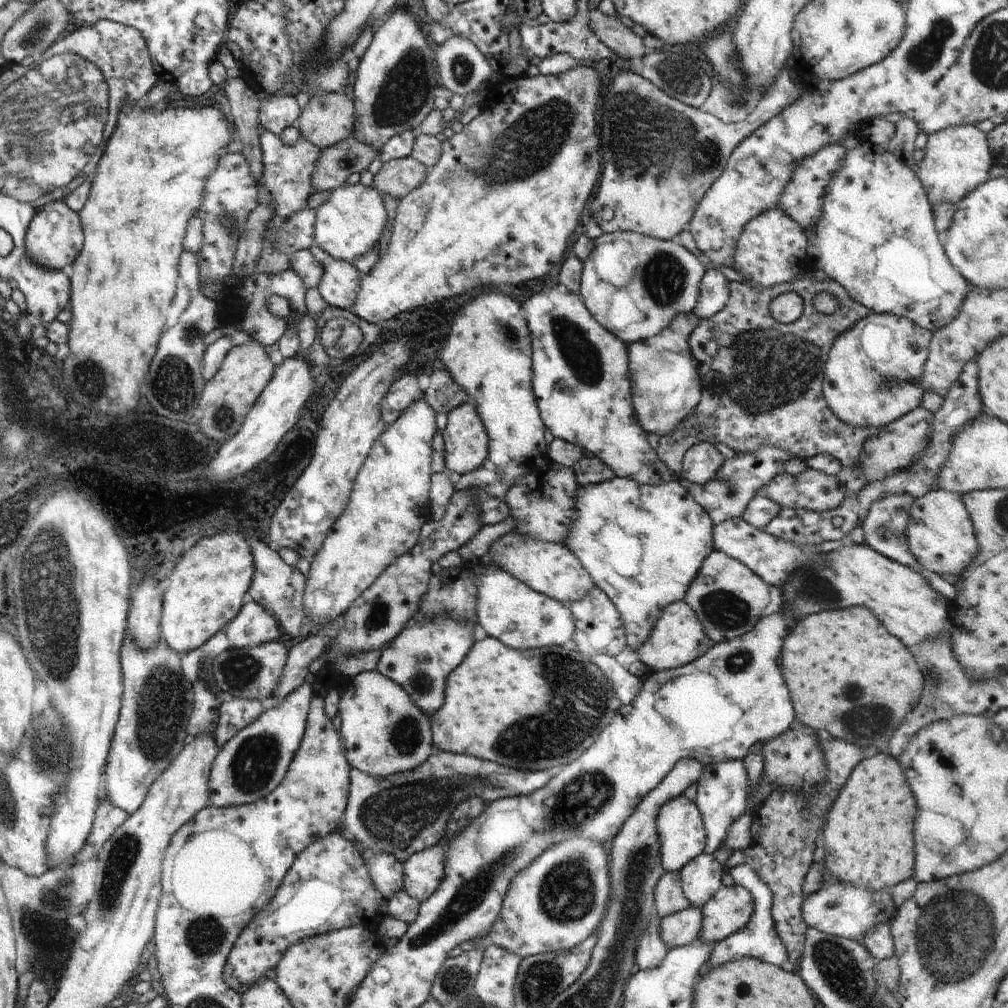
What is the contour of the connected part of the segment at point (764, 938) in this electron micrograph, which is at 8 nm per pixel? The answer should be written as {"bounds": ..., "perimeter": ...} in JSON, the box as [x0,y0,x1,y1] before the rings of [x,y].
{"bounds":[696,865,788,980],"perimeter":[[[736,865],[727,871],[731,874],[736,884],[743,886],[750,891],[755,906],[754,912],[752,913],[748,924],[746,924],[742,930],[727,936],[720,942],[712,944],[710,958],[699,968],[699,976],[696,980],[705,973],[710,972],[713,968],[726,964],[728,961],[739,961],[742,957],[758,959],[762,962],[779,967],[788,960],[787,950],[778,936],[774,926],[774,919],[772,918],[771,910],[773,896],[771,890],[764,882],[762,882],[762,879],[756,874],[756,871],[752,870],[748,865]]]}

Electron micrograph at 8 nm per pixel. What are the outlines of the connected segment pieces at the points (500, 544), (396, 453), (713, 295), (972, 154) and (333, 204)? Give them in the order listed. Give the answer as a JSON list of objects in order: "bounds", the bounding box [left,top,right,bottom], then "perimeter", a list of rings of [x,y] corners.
[{"bounds":[486,532,595,604],"perimeter":[[[511,532],[496,539],[486,555],[492,564],[521,580],[536,592],[562,604],[581,601],[595,587],[594,581],[575,554],[564,543],[535,541]]]},{"bounds":[303,397,439,628],"perimeter":[[[419,397],[372,445],[368,458],[358,471],[344,512],[334,522],[320,550],[309,559],[310,570],[305,576],[307,579],[303,605],[305,615],[308,615],[318,628],[330,621],[339,621],[348,606],[367,588],[370,588],[390,564],[412,550],[420,540],[419,532],[422,525],[431,520],[429,492],[431,476],[434,474],[431,467],[434,462],[431,444],[434,435],[439,432],[436,426],[436,415],[435,410],[425,399]]]},{"bounds":[690,270,730,320],"perimeter":[[[708,270],[699,286],[698,304],[690,312],[694,312],[700,320],[720,312],[729,299],[730,283],[720,271]]]},{"bounds":[915,125,992,208],"perimeter":[[[975,125],[948,127],[943,131],[927,135],[921,146],[924,151],[922,160],[915,162],[915,175],[925,188],[932,208],[938,203],[955,204],[975,190],[978,185],[990,180],[992,164],[987,136]]]},{"bounds":[315,183,388,264],"perimeter":[[[361,183],[334,190],[329,201],[316,209],[315,244],[332,258],[352,264],[355,258],[378,249],[388,218],[381,195],[376,188]]]}]

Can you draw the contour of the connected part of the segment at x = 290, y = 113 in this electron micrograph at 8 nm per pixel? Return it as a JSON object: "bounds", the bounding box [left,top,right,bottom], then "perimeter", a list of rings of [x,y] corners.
{"bounds":[259,95,301,136],"perimeter":[[[292,95],[268,96],[259,108],[259,123],[266,131],[280,136],[288,127],[296,124],[301,109]]]}

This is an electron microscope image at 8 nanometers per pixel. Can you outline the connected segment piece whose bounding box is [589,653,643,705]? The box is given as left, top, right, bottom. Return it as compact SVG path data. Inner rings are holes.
M596 653L589 659L608 677L623 705L630 704L638 696L643 681L623 667L616 657Z

